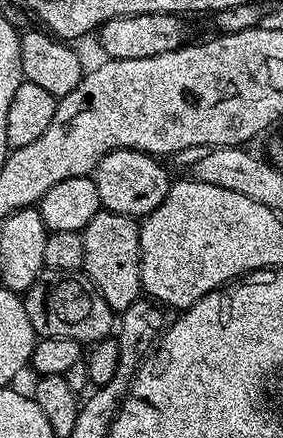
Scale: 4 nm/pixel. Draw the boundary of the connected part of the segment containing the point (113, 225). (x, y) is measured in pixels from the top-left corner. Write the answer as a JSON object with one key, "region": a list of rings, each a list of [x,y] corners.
{"region":[[[108,210],[96,212],[92,221],[83,229],[84,274],[94,282],[94,288],[108,301],[110,310],[121,313],[128,309],[143,294],[140,277],[140,233],[139,224],[131,216],[112,213]]]}

